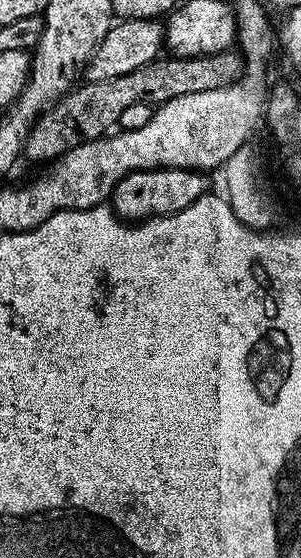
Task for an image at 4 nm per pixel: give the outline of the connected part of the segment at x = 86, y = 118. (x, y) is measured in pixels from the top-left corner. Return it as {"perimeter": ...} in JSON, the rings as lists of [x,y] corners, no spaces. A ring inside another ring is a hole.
{"perimeter":[[[226,51],[216,53],[210,57],[175,57],[166,56],[164,59],[158,59],[131,71],[127,75],[119,75],[115,79],[106,81],[86,80],[85,85],[78,84],[69,90],[64,97],[49,109],[46,109],[40,117],[33,123],[33,128],[29,130],[25,147],[23,150],[26,158],[30,157],[33,161],[46,161],[52,163],[65,153],[70,153],[75,147],[79,147],[85,141],[96,141],[99,137],[104,137],[110,132],[112,125],[116,126],[120,122],[123,111],[135,103],[145,103],[151,106],[162,105],[165,101],[175,99],[179,95],[195,95],[199,91],[211,91],[224,85],[230,84],[238,76],[239,70],[243,65],[243,58],[240,52]]]}

